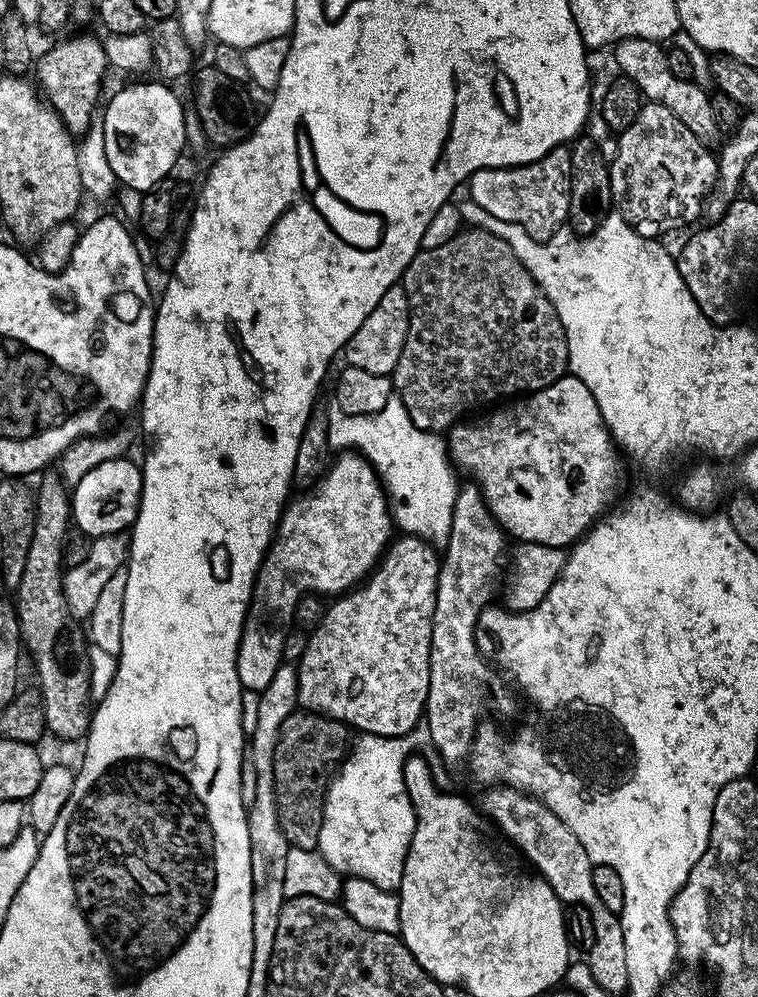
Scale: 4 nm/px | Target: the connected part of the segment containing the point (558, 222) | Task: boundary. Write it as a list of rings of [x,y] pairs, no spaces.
[[[567,147],[550,150],[533,164],[520,168],[483,168],[468,177],[466,189],[471,203],[482,206],[486,214],[514,222],[538,241],[548,240],[567,221],[570,206],[571,154]]]

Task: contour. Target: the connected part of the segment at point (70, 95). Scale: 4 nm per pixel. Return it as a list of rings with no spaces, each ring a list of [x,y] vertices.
[[[72,36],[61,44],[56,44],[44,57],[39,57],[35,65],[35,83],[45,100],[60,115],[60,121],[73,134],[83,134],[93,127],[92,115],[96,112],[96,103],[100,100],[100,79],[110,65],[104,45],[92,36]]]

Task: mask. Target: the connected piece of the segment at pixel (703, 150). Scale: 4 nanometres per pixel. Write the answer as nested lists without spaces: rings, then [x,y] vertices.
[[[645,103],[638,118],[626,131],[619,133],[617,154],[610,160],[612,179],[612,203],[615,211],[629,224],[657,224],[660,228],[676,228],[680,220],[701,219],[702,205],[713,192],[719,178],[717,157],[705,141],[699,140],[666,106]]]

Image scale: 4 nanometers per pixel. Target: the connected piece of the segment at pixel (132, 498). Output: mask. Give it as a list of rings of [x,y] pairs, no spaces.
[[[128,459],[111,460],[110,462],[102,462],[102,466],[94,466],[94,470],[90,470],[90,474],[86,474],[86,478],[82,478],[82,482],[78,482],[71,489],[72,519],[75,527],[85,536],[95,538],[124,534],[136,523],[136,515],[140,512],[140,495],[144,485],[144,473],[137,461],[135,464],[134,461]]]

